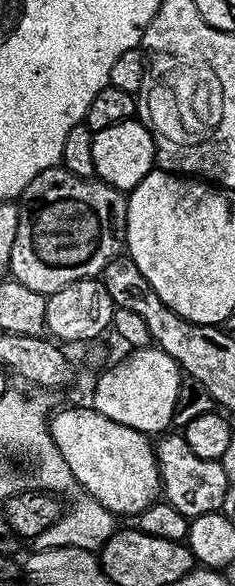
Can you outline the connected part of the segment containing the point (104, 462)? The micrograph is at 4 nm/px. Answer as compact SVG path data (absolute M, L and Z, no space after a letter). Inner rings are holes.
M90 406L61 409L55 417L50 417L49 431L51 441L57 446L61 458L65 458L65 466L69 466L76 485L101 506L114 512L116 517L138 517L139 513L160 499L159 461L155 459L152 441L147 441L150 440L148 433L138 432L129 426L121 426L121 422L105 418L105 414Z

